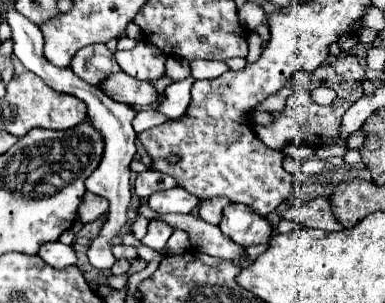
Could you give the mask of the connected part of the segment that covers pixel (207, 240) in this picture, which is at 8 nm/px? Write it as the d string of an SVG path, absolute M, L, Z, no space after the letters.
M160 215L168 225L172 225L174 229L182 229L188 233L190 243L196 251L202 251L206 255L218 257L218 259L226 259L226 261L236 261L240 257L246 257L244 247L236 245L234 241L230 241L218 225L210 225L206 221L202 221L196 215Z

